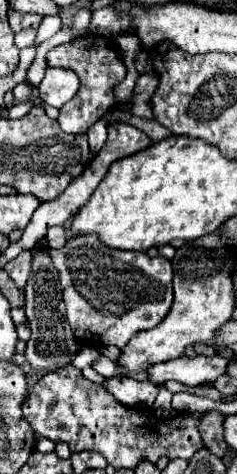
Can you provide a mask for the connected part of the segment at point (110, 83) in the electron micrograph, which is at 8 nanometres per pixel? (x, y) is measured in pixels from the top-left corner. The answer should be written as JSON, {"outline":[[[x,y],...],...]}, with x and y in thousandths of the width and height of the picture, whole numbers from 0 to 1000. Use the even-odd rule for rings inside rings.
{"outline":[[[388,70],[215,103],[198,112],[198,137],[304,146],[338,167],[338,192],[321,196],[321,209],[270,222],[245,243],[245,259],[278,281],[363,281],[489,217],[473,188],[489,175],[523,171],[532,162],[532,141],[498,124],[489,108],[456,99],[456,82],[388,74]]]}

